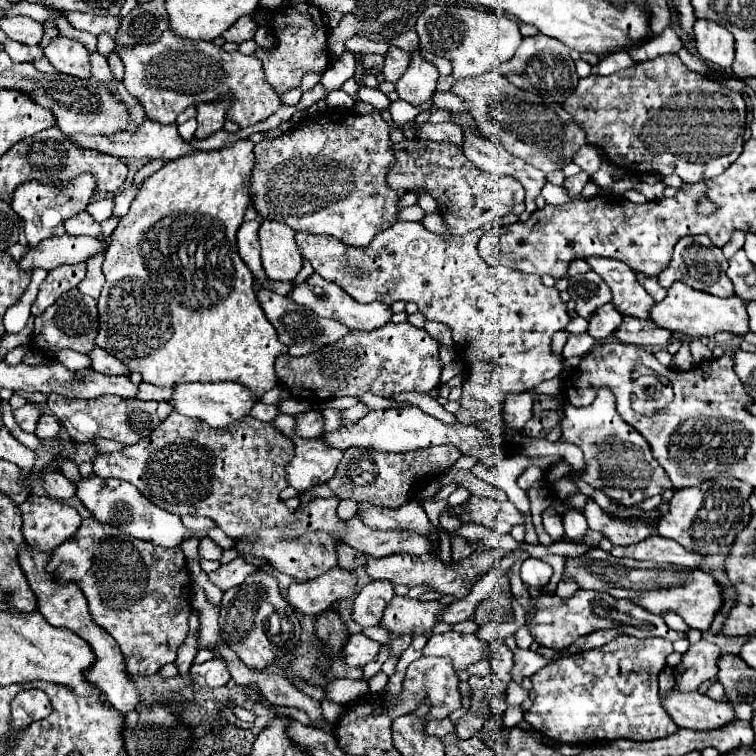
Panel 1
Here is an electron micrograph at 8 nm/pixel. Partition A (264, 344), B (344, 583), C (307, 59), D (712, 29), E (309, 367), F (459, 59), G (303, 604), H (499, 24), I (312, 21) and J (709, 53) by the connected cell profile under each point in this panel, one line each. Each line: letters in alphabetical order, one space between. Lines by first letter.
A
B G
C I
D J
E
F H

